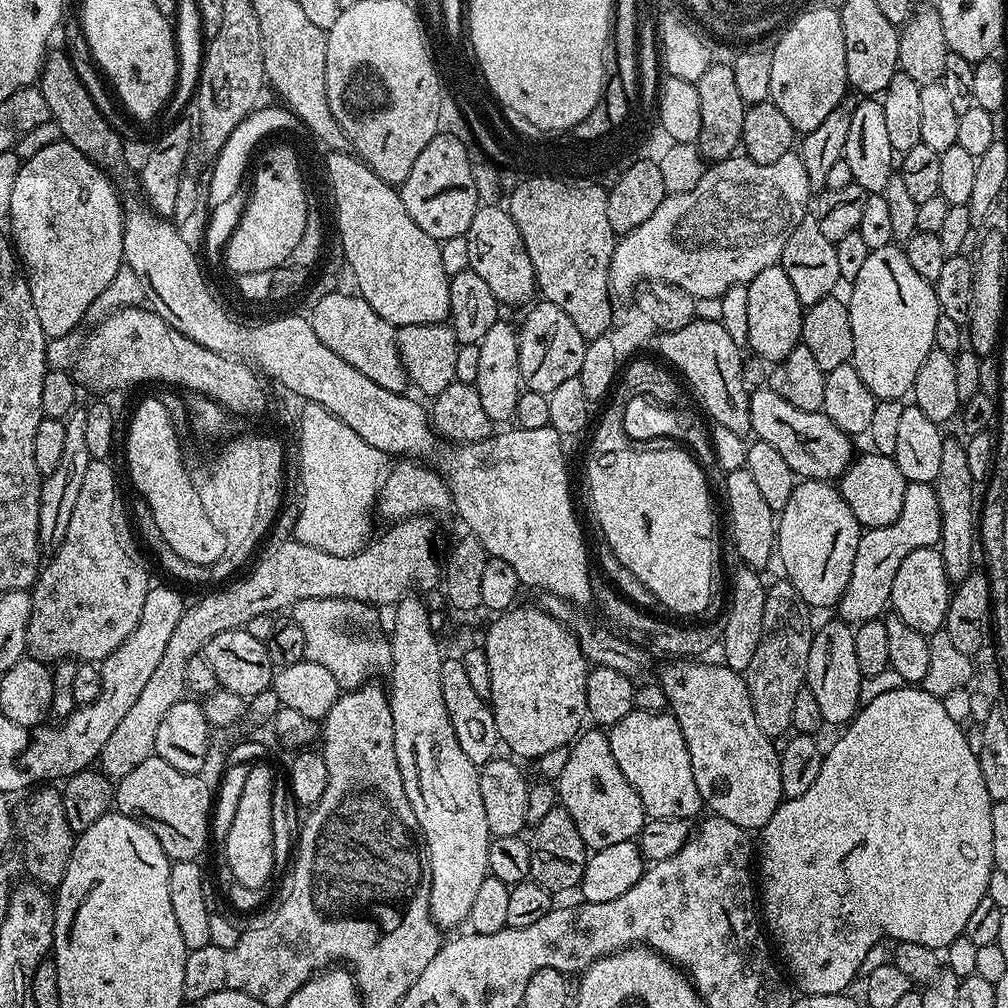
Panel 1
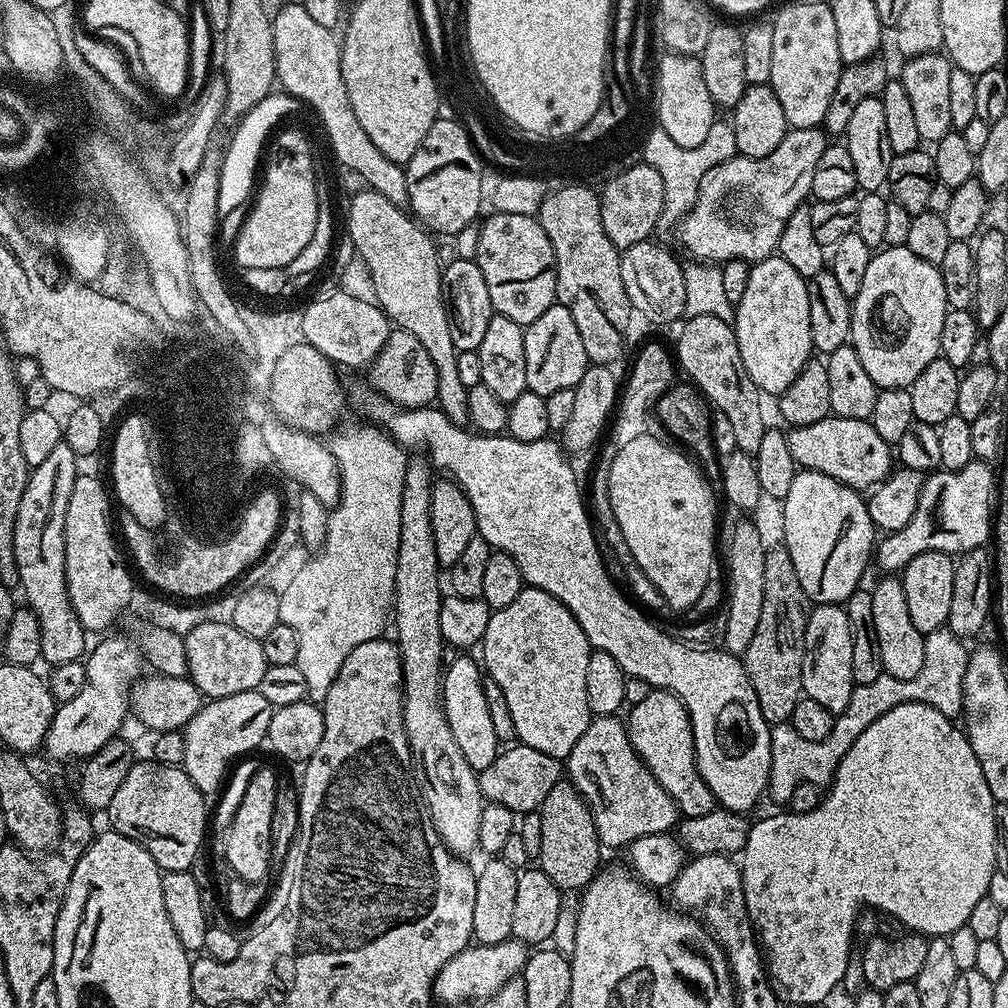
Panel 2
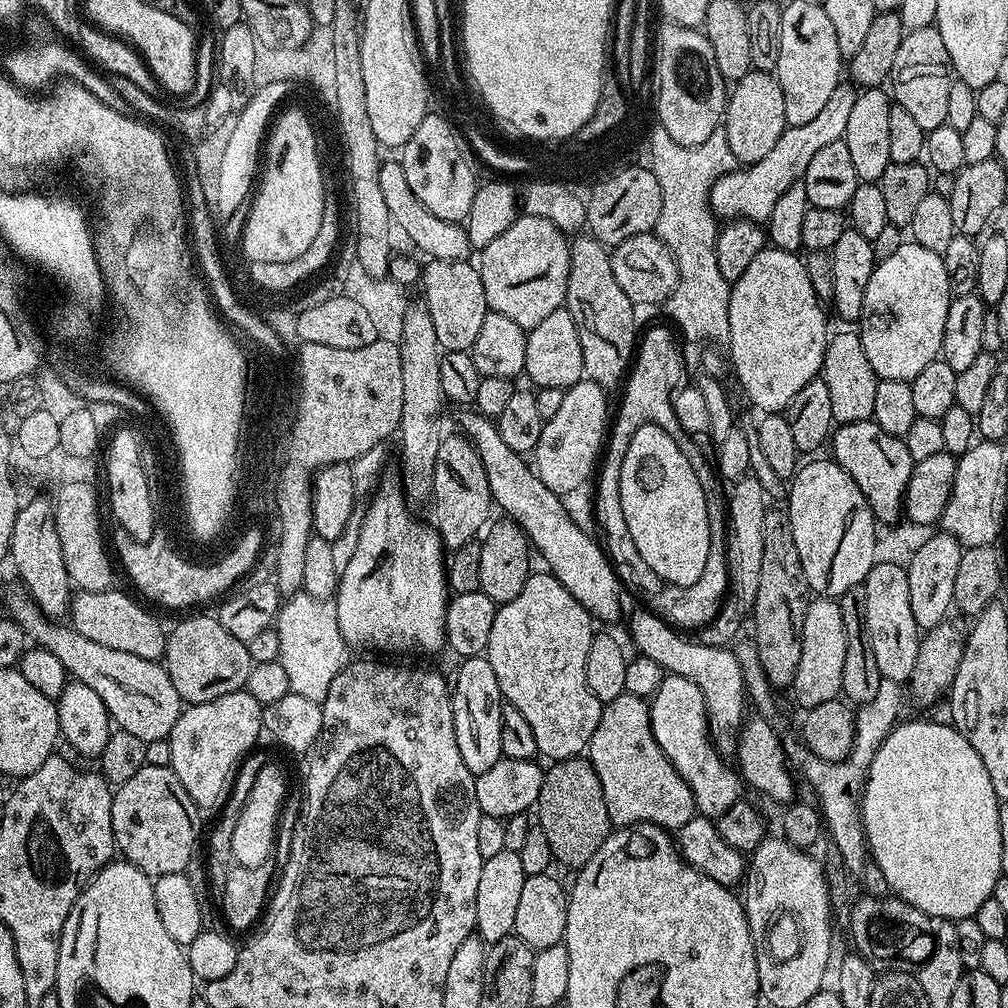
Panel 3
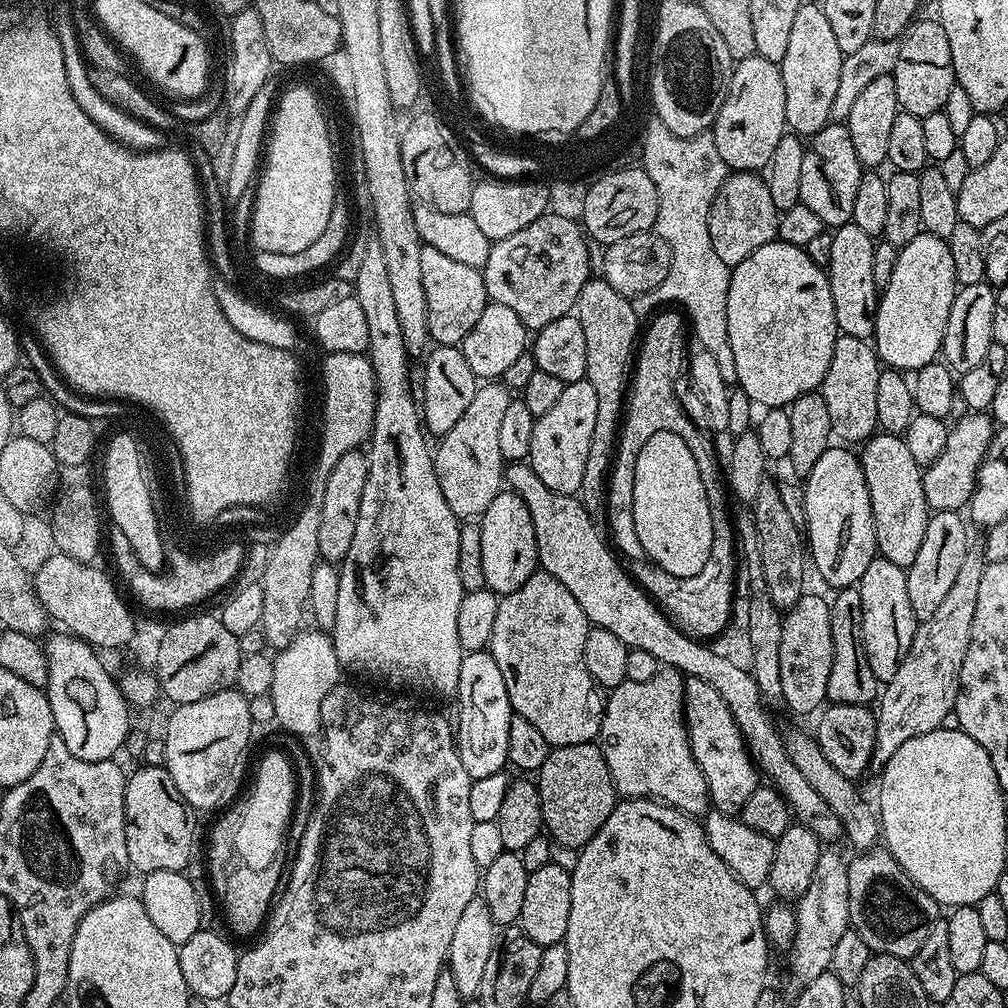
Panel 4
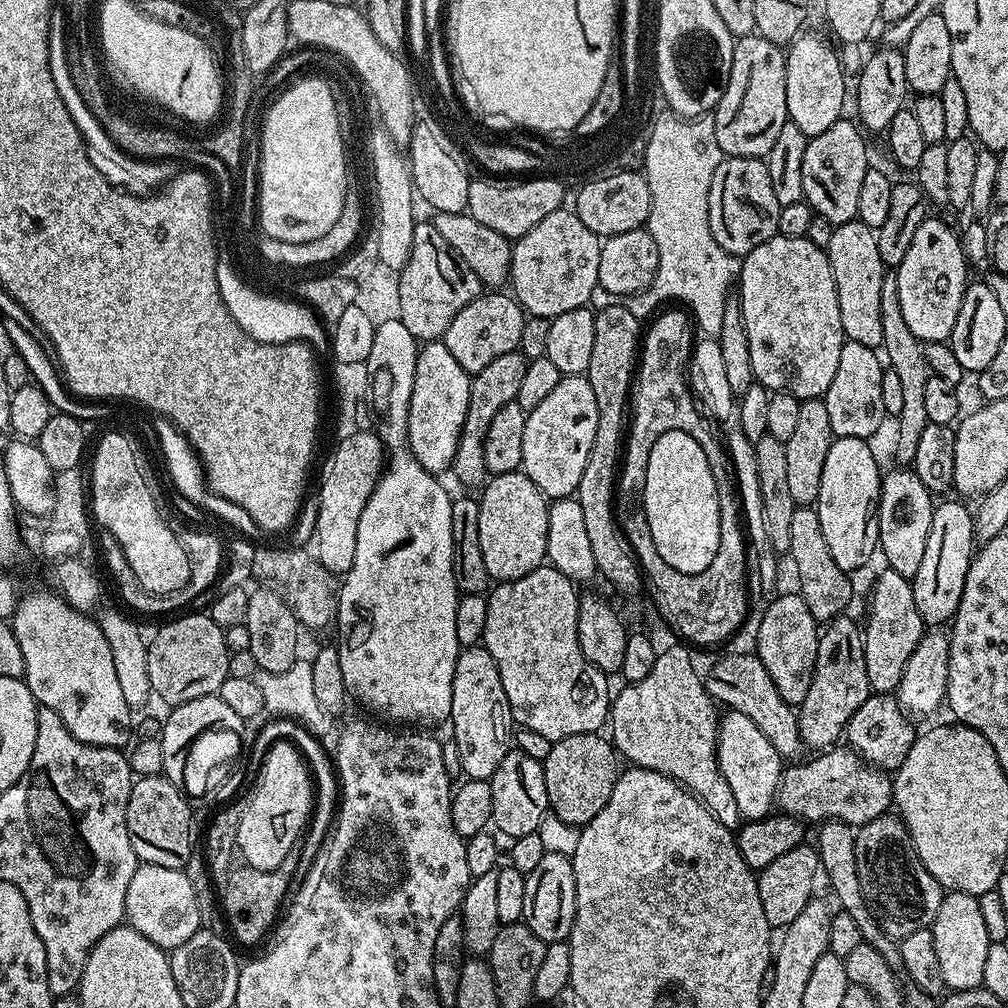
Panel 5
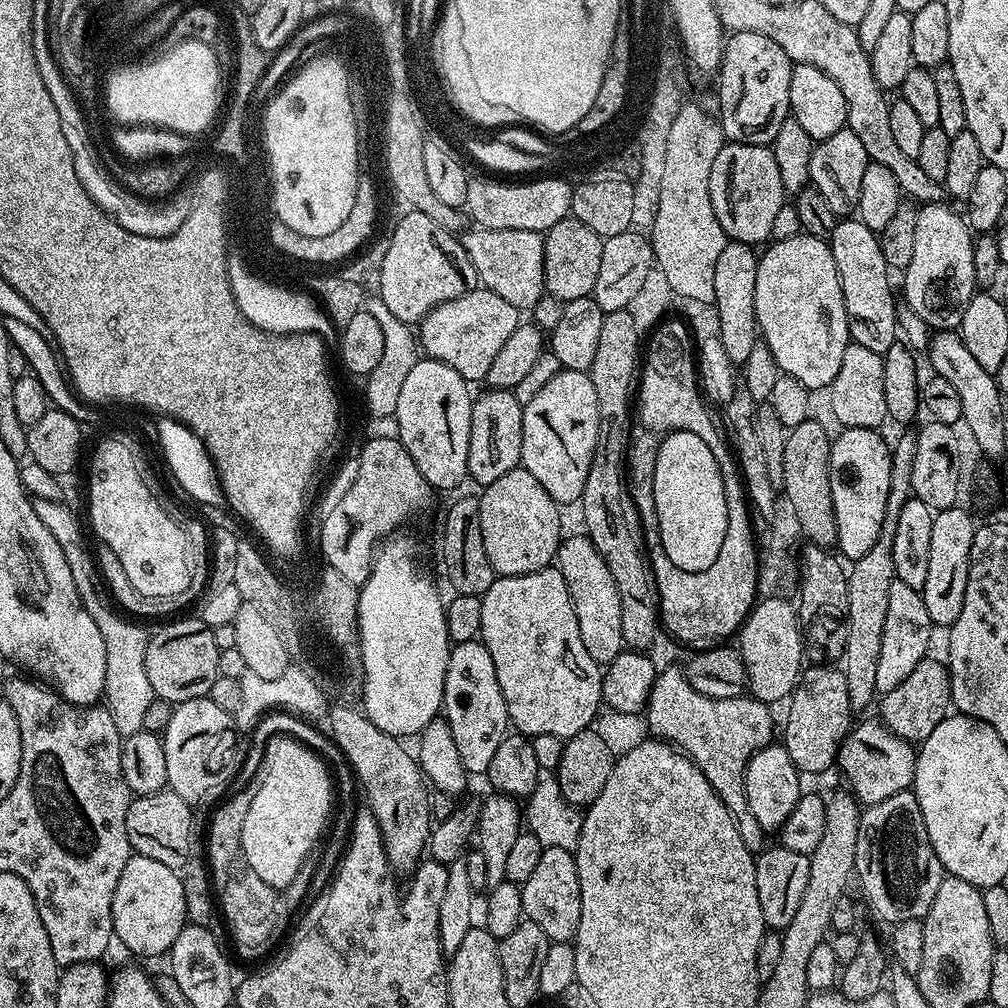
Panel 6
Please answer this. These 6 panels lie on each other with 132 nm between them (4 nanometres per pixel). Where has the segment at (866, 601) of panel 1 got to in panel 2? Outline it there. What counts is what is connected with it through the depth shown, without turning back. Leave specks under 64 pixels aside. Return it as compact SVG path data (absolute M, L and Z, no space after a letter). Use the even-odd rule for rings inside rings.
M973 458L956 472L936 470L925 475L910 522L902 530L885 535L875 545L875 567L877 564L881 573L896 574L923 552L963 554L985 547L992 535L996 503L997 473L994 468L992 472L992 467L991 463Z

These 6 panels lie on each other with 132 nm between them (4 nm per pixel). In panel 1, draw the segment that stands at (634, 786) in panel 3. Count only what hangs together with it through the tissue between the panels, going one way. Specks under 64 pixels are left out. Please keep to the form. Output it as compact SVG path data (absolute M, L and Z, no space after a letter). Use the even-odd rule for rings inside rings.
M600 730L588 731L581 731L568 748L566 766L558 781L558 800L570 818L574 818L585 848L595 850L614 846L614 842L636 840L646 817L638 790L626 782L626 776L618 770L618 762L614 762L614 754L610 754L607 735Z

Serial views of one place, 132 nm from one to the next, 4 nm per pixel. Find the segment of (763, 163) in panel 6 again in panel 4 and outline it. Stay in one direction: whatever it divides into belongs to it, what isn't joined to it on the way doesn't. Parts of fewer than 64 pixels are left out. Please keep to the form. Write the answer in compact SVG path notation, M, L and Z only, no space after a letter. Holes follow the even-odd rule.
M732 172L722 182L710 206L710 242L718 258L730 266L750 258L758 246L766 246L778 236L778 209L770 198L770 186L763 175L755 172Z

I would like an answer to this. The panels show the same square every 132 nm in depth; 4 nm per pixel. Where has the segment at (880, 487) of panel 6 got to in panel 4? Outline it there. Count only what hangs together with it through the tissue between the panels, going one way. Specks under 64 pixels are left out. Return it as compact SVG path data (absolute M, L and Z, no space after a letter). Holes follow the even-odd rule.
M848 446L828 447L822 458L814 462L814 470L808 472L802 487L806 506L806 522L803 527L806 529L806 548L810 553L811 567L812 564L816 567L817 574L832 587L832 590L859 585L862 574L866 574L866 566L870 566L870 562L878 556L870 490L866 482L866 474L860 465L859 455Z

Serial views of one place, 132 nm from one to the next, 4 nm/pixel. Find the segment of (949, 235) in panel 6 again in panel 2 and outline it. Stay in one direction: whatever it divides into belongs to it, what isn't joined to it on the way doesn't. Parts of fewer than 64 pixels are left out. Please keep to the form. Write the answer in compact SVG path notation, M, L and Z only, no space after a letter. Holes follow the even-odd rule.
M884 246L873 255L862 286L852 300L850 343L877 389L909 389L914 378L936 360L948 309L946 286L942 286L937 265L918 258L906 246Z

